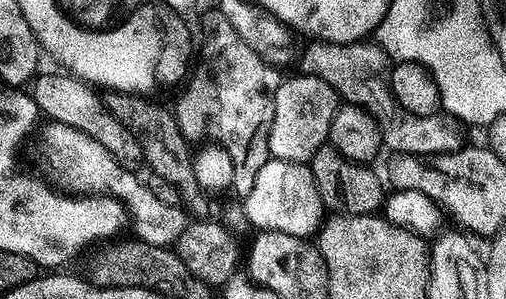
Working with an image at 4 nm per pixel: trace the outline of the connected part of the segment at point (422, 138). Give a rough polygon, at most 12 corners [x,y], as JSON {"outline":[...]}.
{"outline":[[312,40],[299,69],[379,124],[392,154],[452,153],[464,126],[418,117],[391,93],[389,58],[366,40]]}

